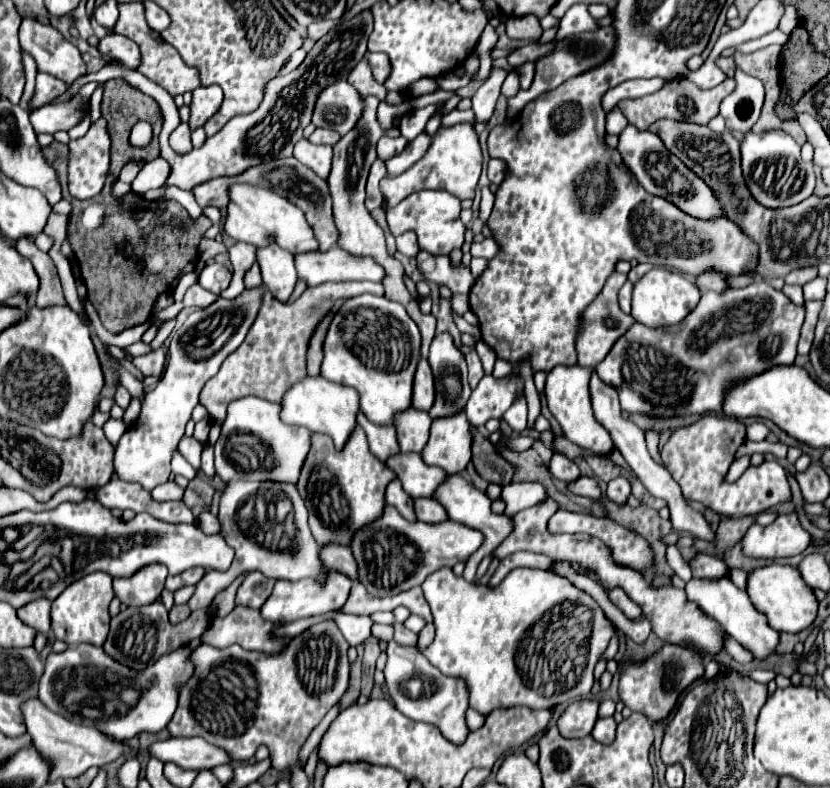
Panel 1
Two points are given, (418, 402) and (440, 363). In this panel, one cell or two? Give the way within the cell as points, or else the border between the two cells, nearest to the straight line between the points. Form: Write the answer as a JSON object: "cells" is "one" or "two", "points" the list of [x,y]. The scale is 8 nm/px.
{"cells":"two","points":[[427,356],[434,376],[435,387],[434,402],[433,405],[430,405],[430,410],[428,412]]}

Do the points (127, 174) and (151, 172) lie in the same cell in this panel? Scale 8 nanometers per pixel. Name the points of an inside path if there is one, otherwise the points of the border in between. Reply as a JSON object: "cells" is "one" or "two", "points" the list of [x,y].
{"cells":"two","points":[[131,185],[131,182],[135,180],[137,174],[141,171],[141,168],[145,166],[145,162]]}

